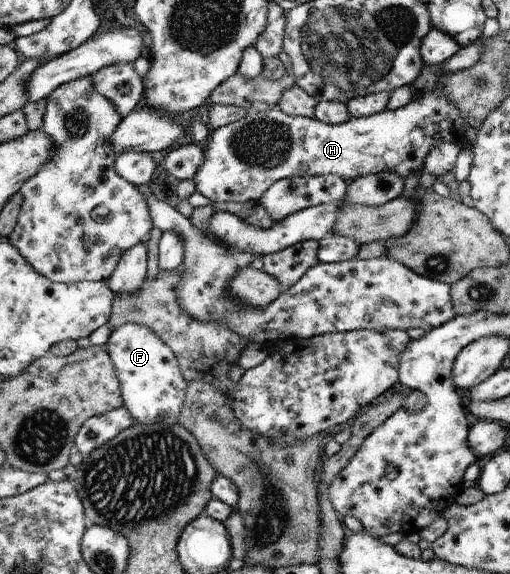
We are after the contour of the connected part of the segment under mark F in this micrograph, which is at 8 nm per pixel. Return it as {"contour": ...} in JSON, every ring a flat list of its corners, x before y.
{"contour":[[124,323,111,330,106,349,119,379,123,405,132,415,133,423,178,423,187,381,172,349,156,333,138,323]]}

